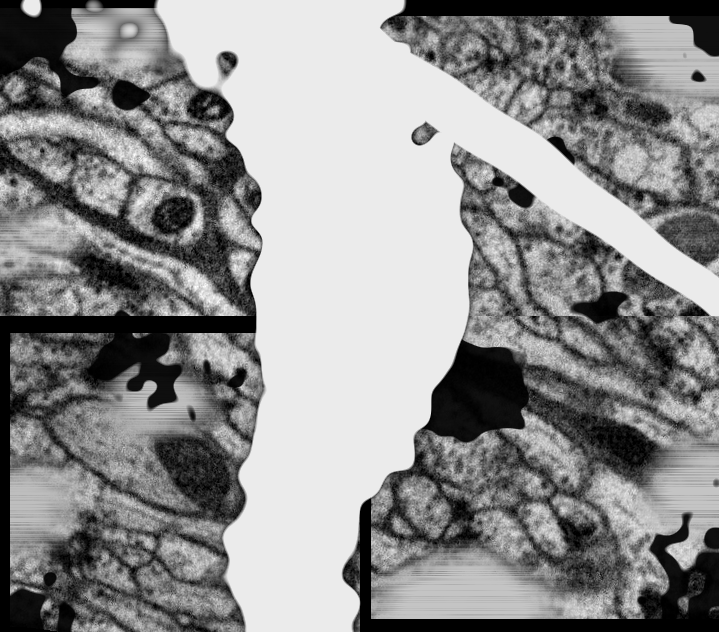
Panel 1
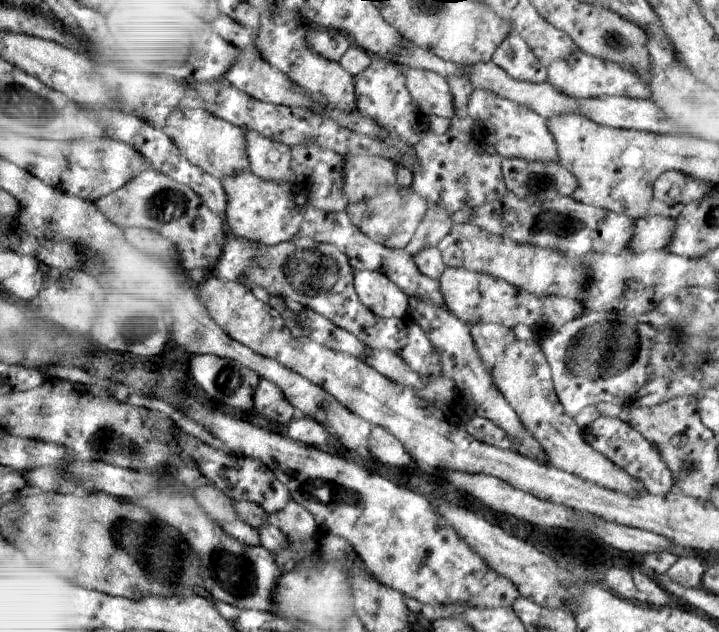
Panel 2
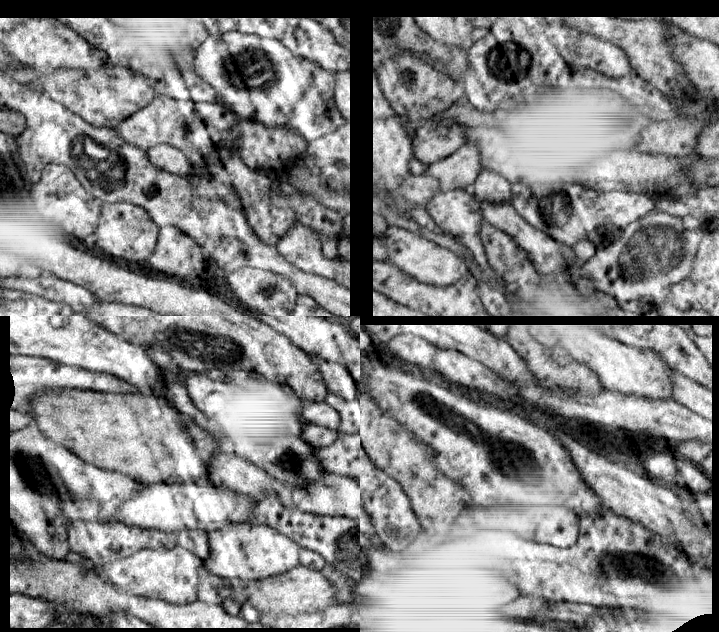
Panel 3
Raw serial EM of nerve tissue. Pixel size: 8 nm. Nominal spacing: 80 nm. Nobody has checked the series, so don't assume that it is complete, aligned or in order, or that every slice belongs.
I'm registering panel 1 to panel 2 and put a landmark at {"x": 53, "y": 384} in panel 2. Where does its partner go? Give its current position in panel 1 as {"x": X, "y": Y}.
{"x": 86, "y": 273}

